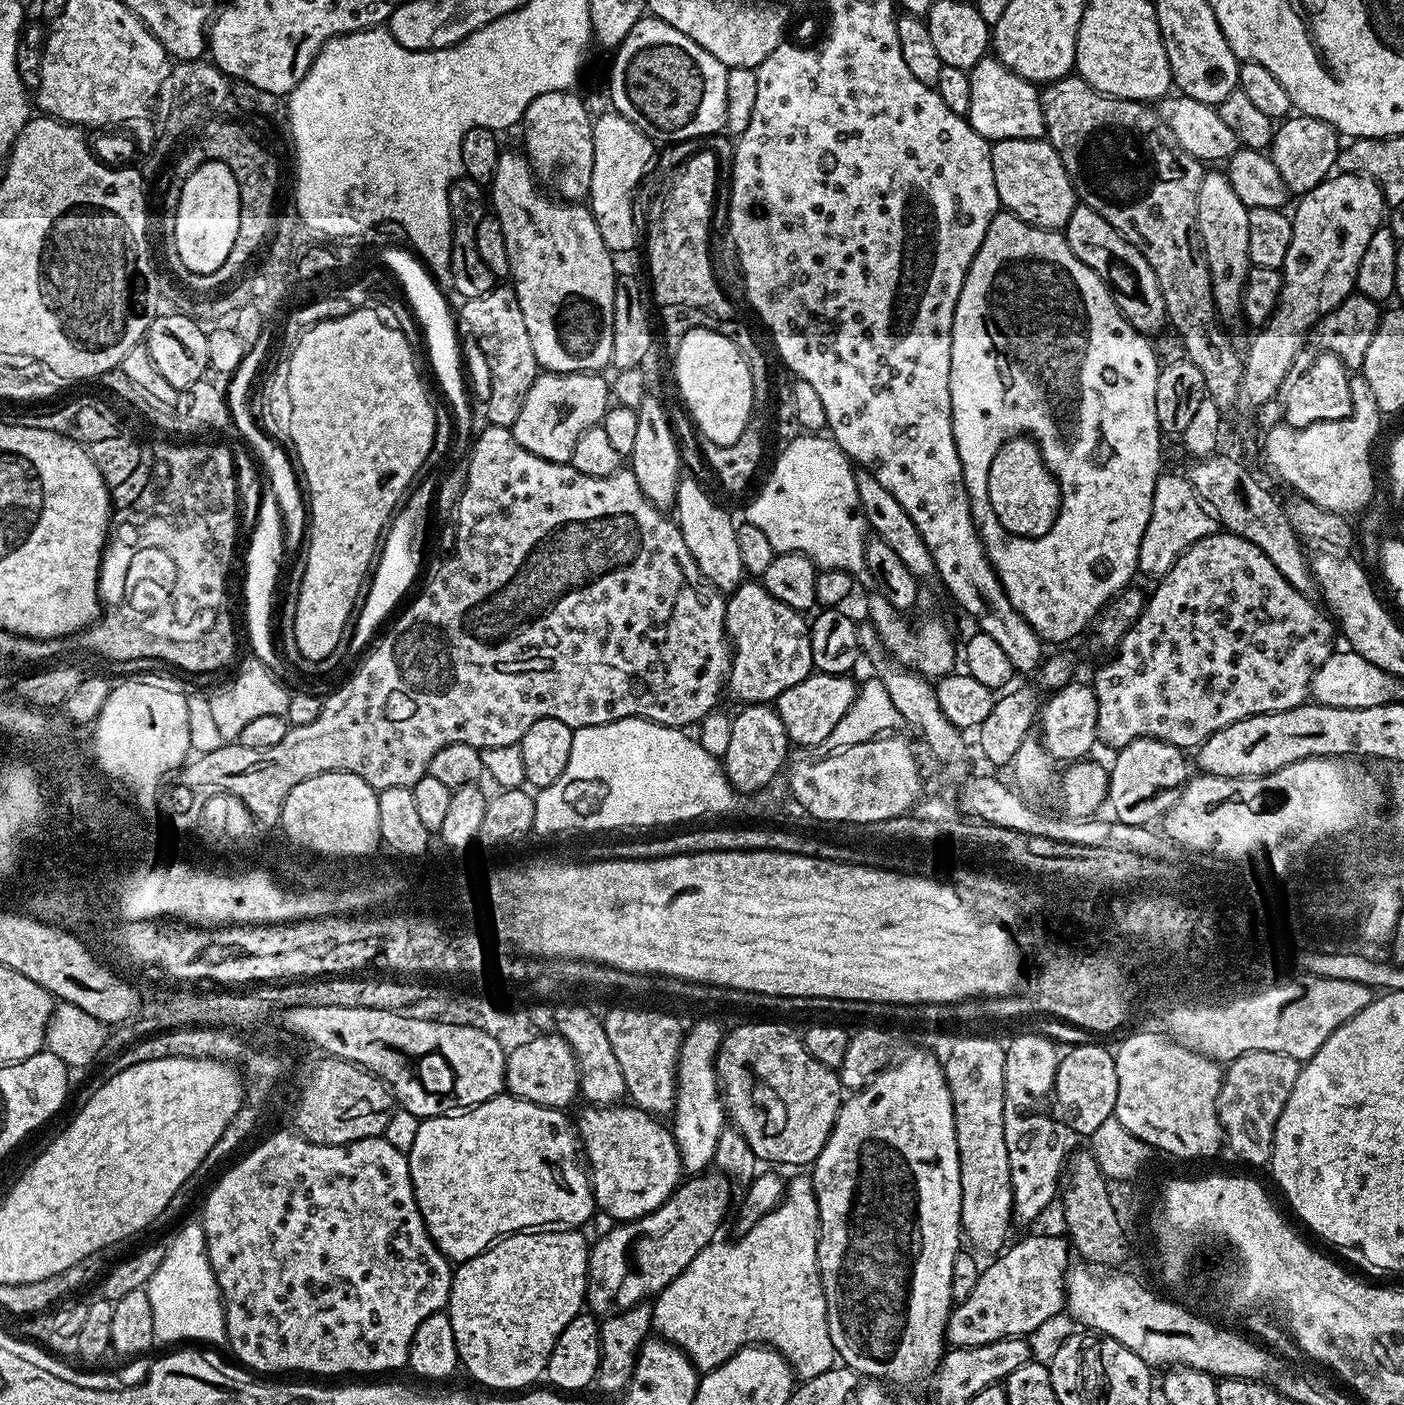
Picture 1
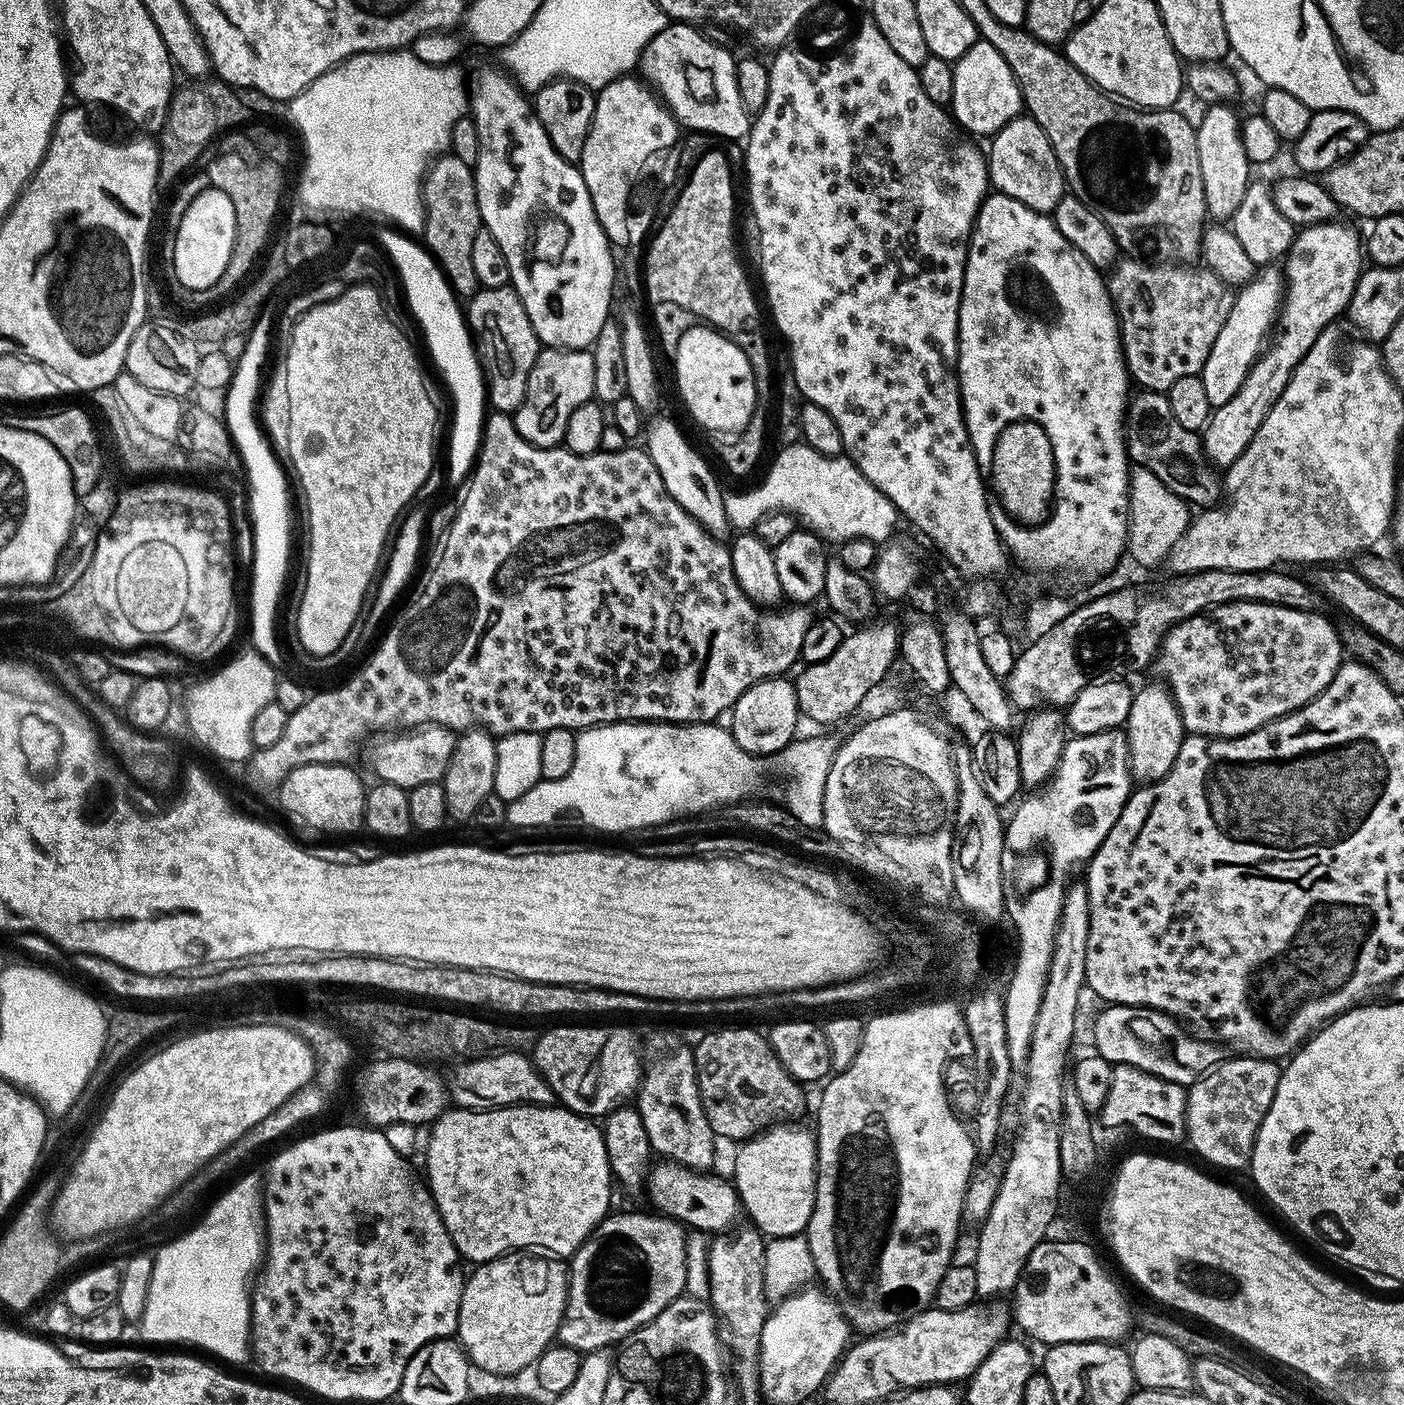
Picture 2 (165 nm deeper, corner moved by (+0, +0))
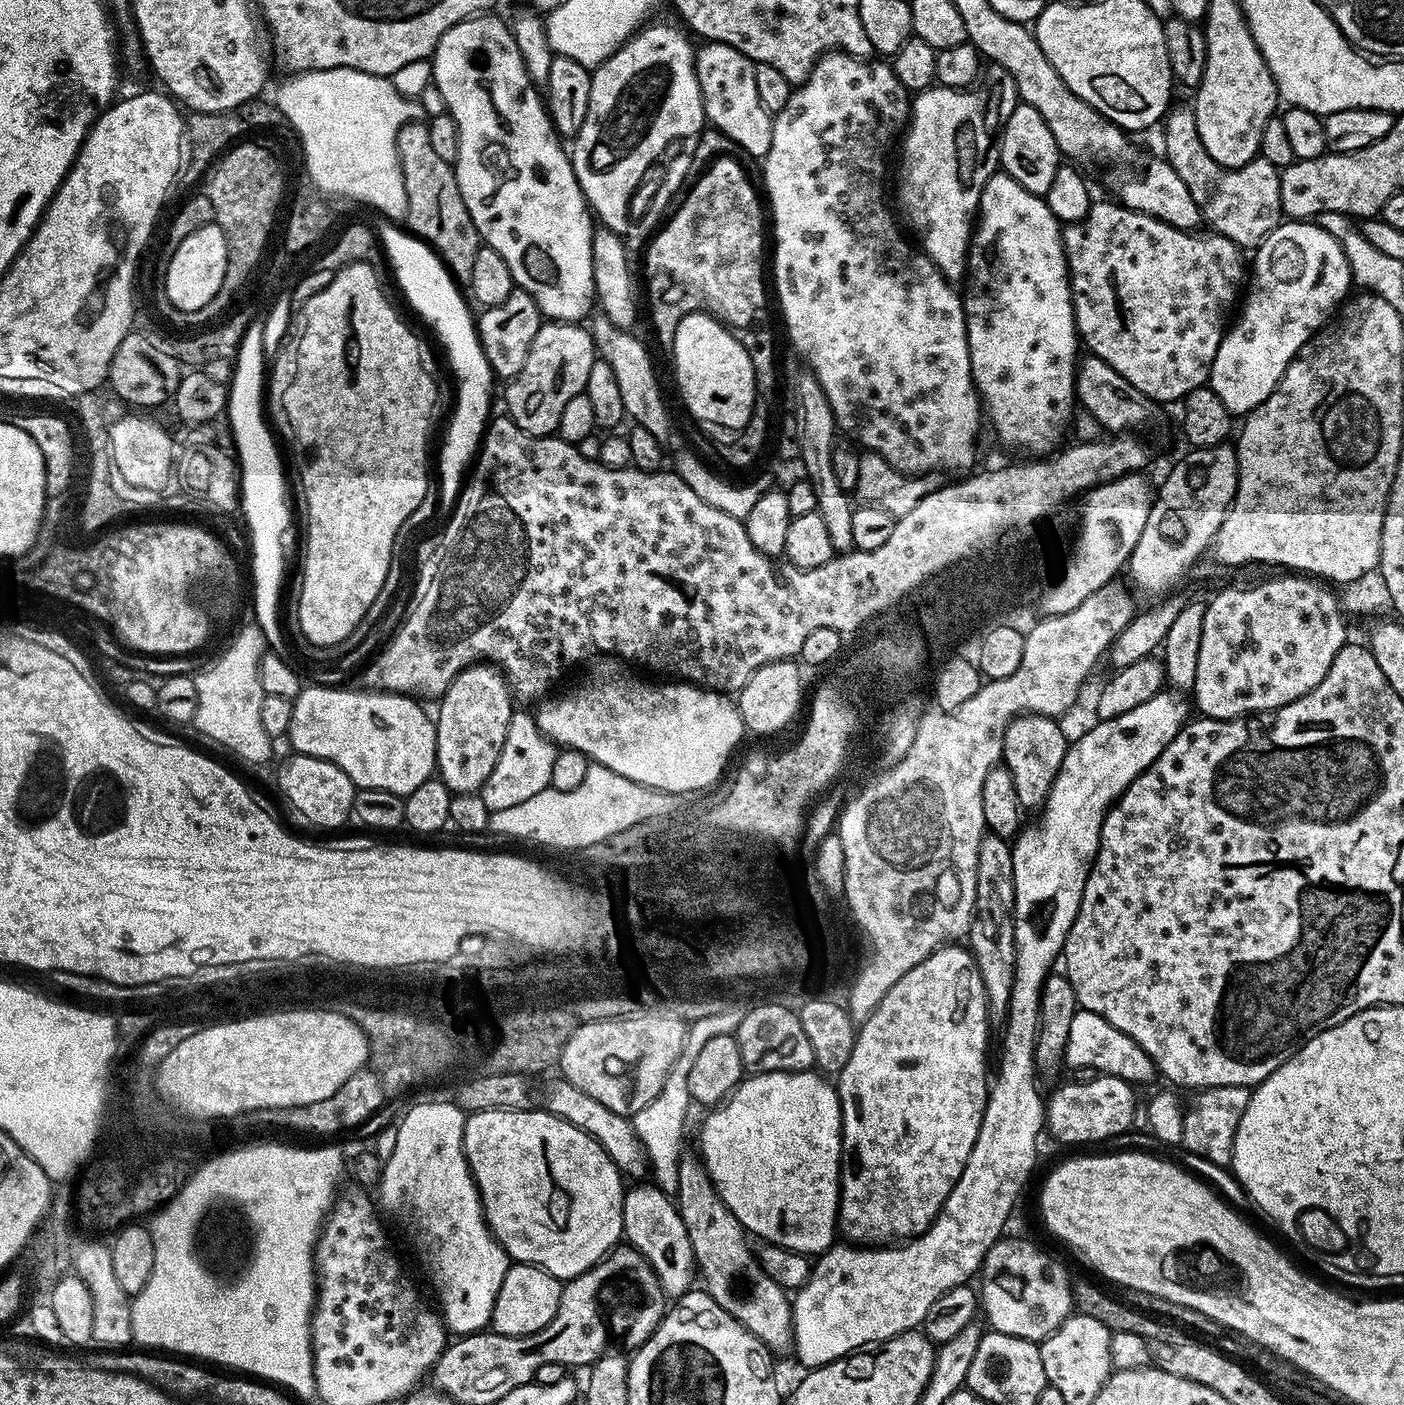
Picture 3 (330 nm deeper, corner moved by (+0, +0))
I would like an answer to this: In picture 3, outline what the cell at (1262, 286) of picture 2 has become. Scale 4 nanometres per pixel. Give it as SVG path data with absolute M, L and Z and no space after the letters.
M1281 222L1255 249L1254 255L1256 269L1250 272L1253 284L1252 289L1251 284L1247 289L1244 313L1237 324L1235 321L1225 331L1210 377L1210 387L1233 414L1253 412L1269 394L1275 392L1276 383L1296 357L1296 352L1309 336L1321 331L1333 319L1334 313L1349 295L1348 288L1353 287L1350 266L1346 262L1346 254L1342 254L1342 246L1338 246L1338 242L1334 242L1334 238L1314 222Z

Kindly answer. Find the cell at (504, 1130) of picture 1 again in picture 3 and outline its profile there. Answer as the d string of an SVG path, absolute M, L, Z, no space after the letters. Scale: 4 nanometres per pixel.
M486 1110L485 1112L473 1112L464 1122L464 1158L468 1168L472 1172L472 1180L476 1189L480 1191L480 1201L484 1207L484 1221L488 1223L488 1229L492 1231L492 1237L504 1247L504 1252L509 1261L517 1264L536 1264L542 1270L555 1276L561 1282L573 1280L578 1274L590 1270L607 1256L613 1248L621 1243L624 1235L624 1219L622 1218L622 1206L626 1191L622 1173L616 1169L614 1162L602 1150L602 1146L592 1136L586 1135L578 1126L574 1126L565 1120L559 1120L557 1116L551 1116L546 1110L532 1112L533 1110Z

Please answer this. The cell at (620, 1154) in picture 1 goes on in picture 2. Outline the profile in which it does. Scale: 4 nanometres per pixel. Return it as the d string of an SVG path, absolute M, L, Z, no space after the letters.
M656 1163L651 1165L646 1181L646 1193L648 1192L649 1198L652 1199L651 1207L657 1213L670 1216L689 1229L697 1228L700 1232L708 1232L707 1234L723 1234L737 1223L736 1215L741 1215L742 1205L735 1187L729 1181L727 1184L720 1176L708 1176L712 1174L683 1168L680 1164Z

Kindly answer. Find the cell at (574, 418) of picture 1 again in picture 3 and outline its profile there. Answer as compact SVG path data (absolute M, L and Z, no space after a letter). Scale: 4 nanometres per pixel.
M563 320L541 323L534 342L530 342L530 354L526 354L522 370L507 381L508 389L504 392L507 415L531 436L553 435L560 427L562 409L570 398L584 391L590 366L594 366L597 358L591 331L583 323L565 324Z

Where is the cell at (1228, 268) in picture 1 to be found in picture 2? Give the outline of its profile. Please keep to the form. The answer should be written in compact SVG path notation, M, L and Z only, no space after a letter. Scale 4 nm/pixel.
M1213 104L1203 109L1204 117L1195 125L1198 142L1198 166L1202 166L1202 186L1204 187L1204 206L1213 221L1228 222L1242 204L1250 177L1254 172L1253 165L1248 163L1244 149L1242 120L1232 106Z

